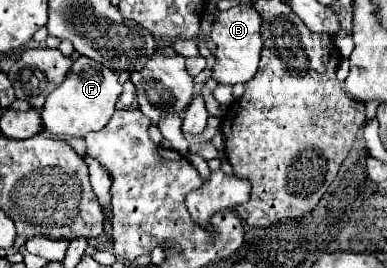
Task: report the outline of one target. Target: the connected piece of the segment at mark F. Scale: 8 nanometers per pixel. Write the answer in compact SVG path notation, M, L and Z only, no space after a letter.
M79 56L65 80L47 96L47 102L41 108L41 118L49 134L55 136L73 136L83 138L89 132L101 130L115 112L115 102L121 96L121 84L113 70L93 62L85 56Z

